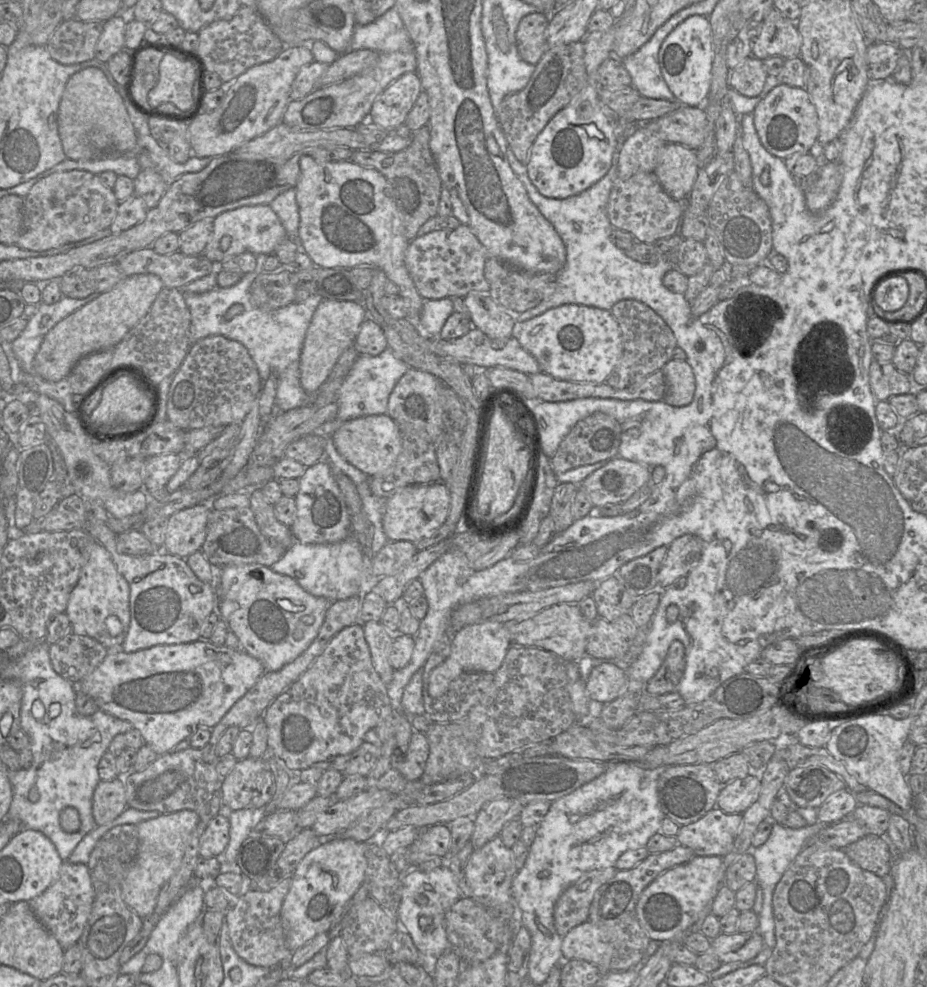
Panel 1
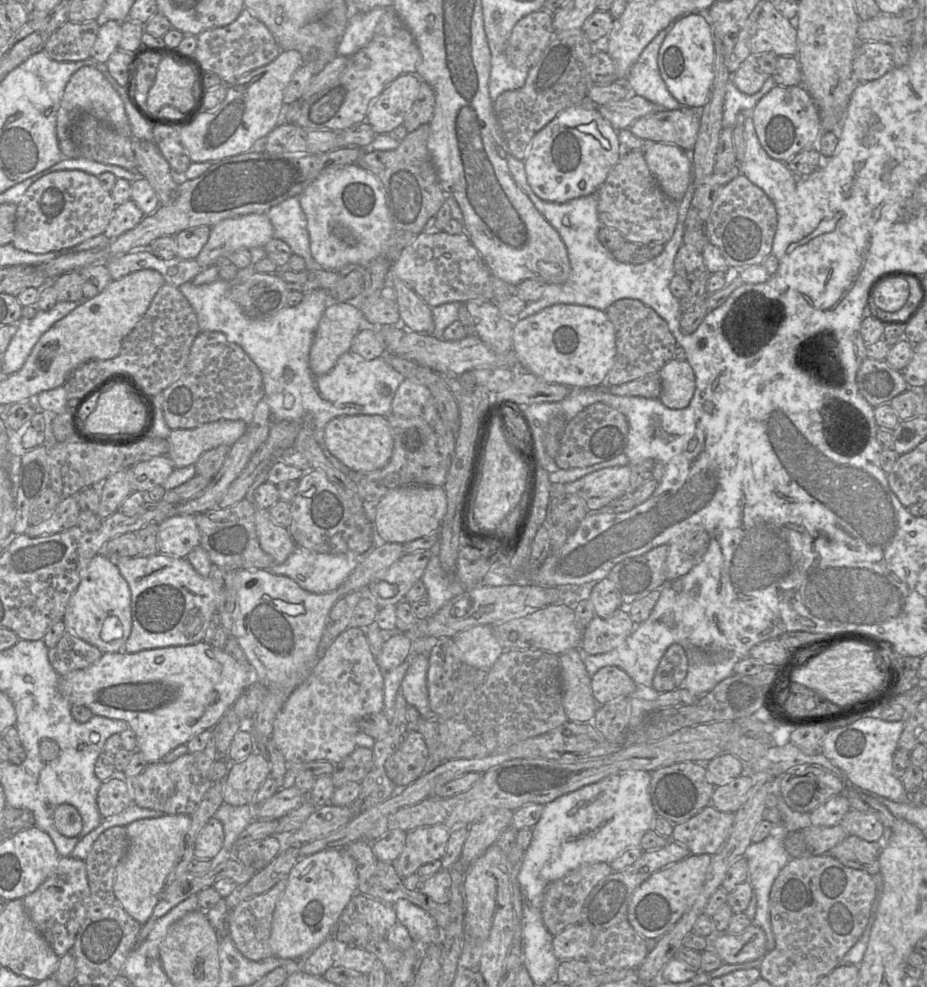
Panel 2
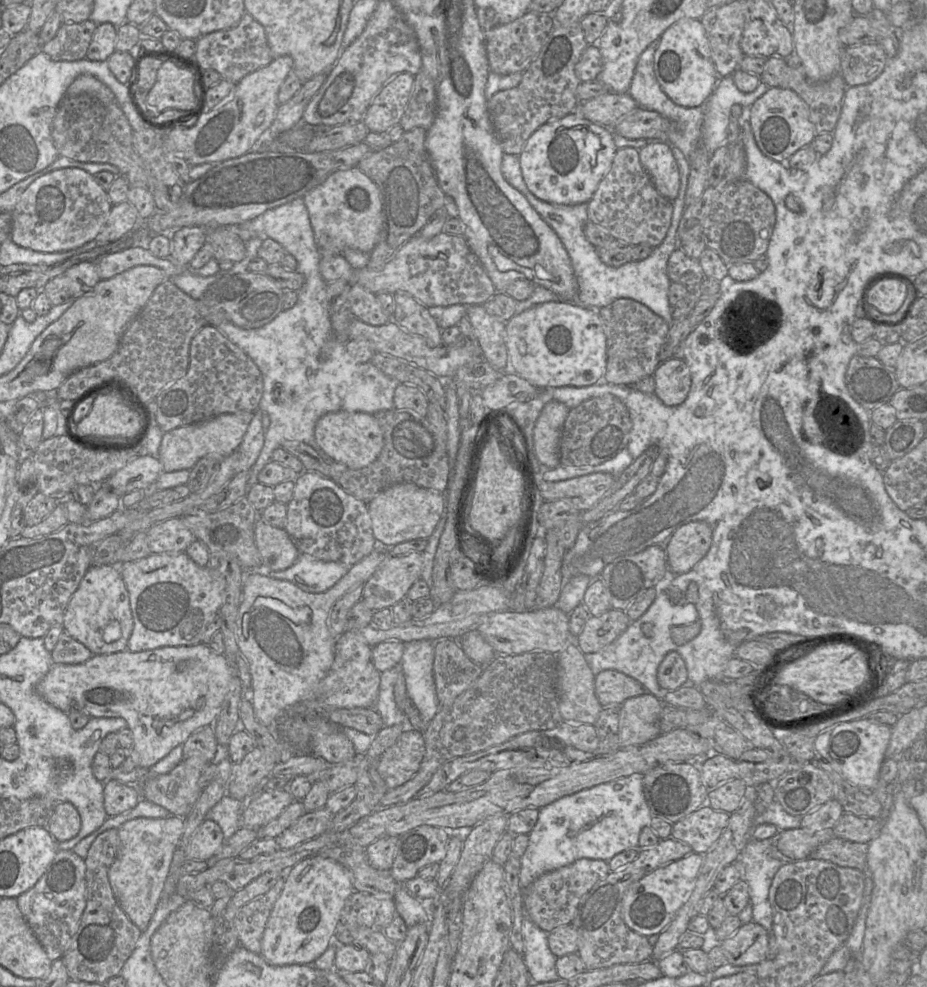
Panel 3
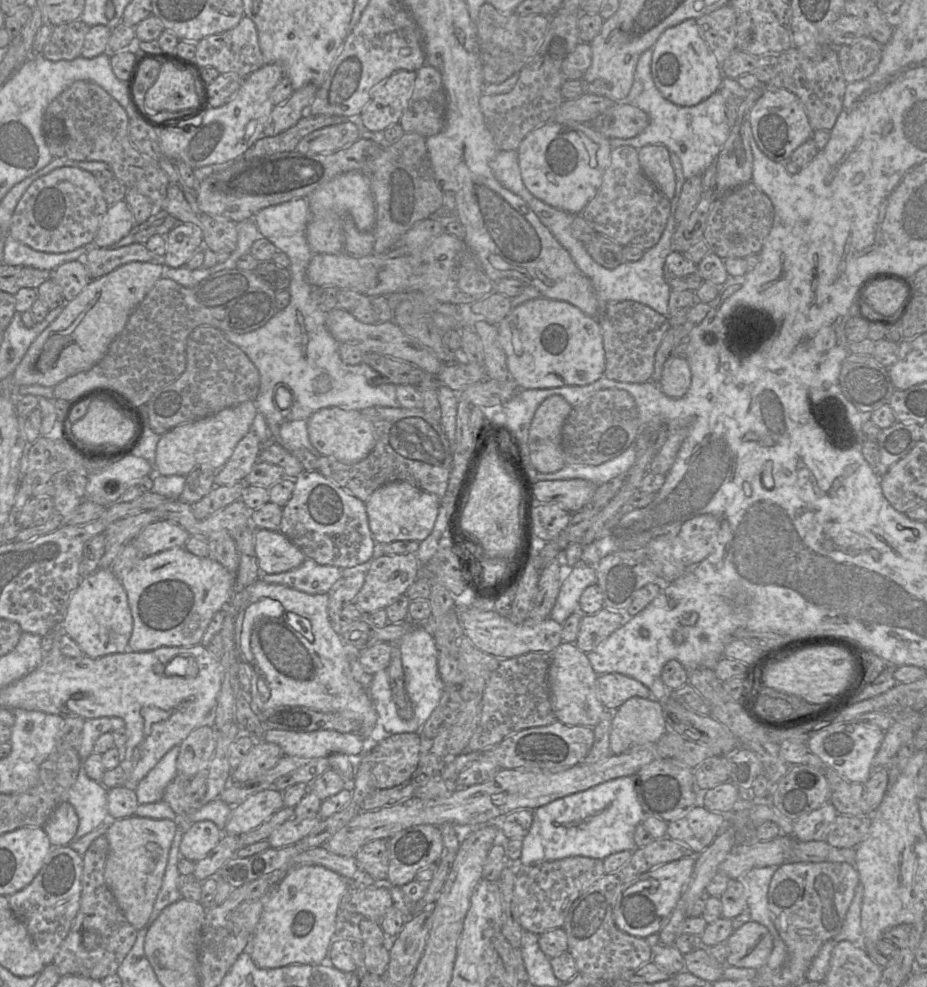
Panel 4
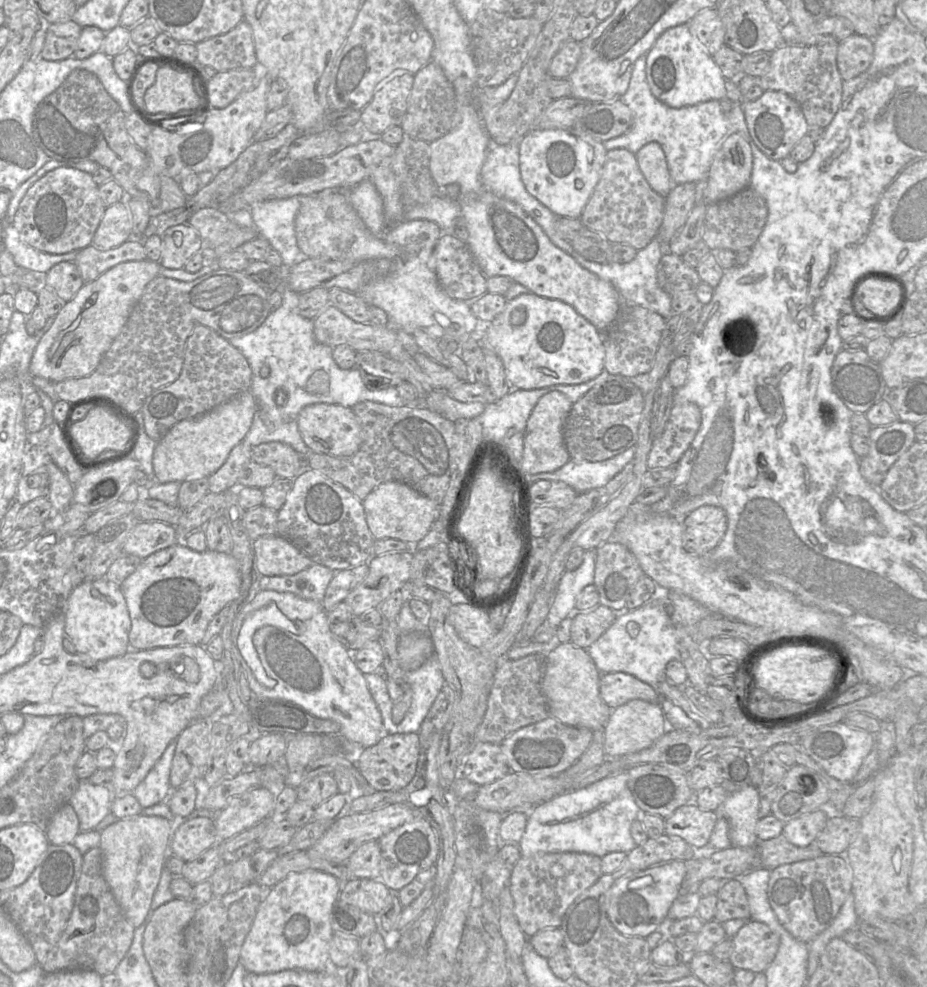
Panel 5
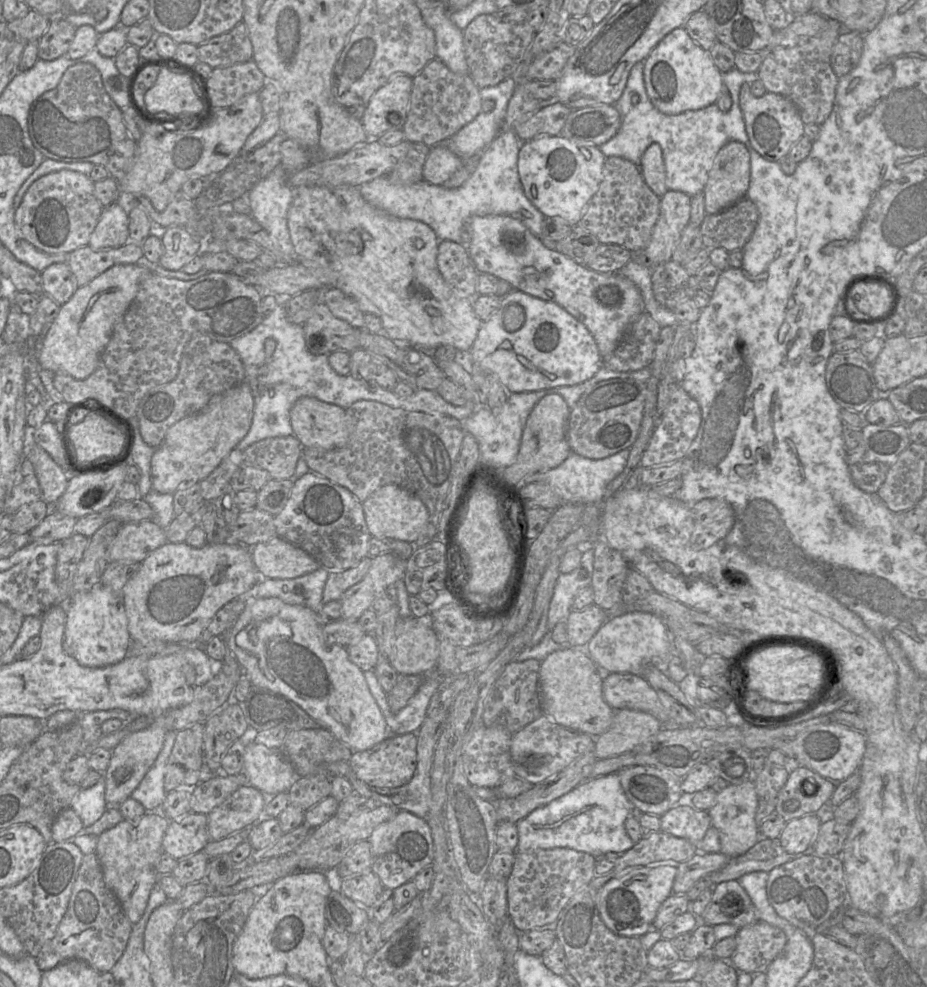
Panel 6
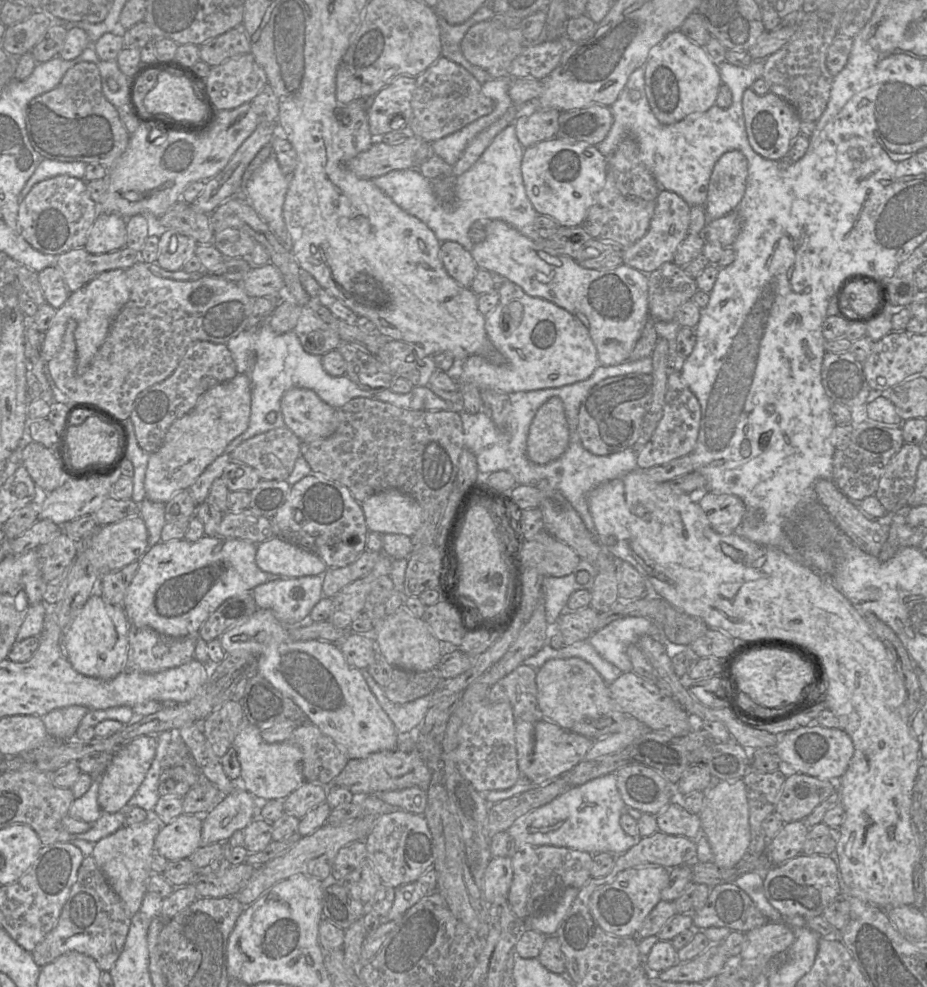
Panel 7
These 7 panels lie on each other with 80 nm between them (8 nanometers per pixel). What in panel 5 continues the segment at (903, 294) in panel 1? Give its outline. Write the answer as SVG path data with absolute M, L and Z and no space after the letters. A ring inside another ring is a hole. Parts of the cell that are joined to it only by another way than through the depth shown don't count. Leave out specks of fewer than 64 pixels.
M870 277L857 287L855 296L872 315L884 315L897 304L899 287L893 281Z

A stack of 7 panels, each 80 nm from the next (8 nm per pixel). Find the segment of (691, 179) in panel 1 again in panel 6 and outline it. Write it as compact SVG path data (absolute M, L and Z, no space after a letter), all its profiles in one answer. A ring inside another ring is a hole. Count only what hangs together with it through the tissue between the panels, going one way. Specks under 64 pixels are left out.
M652 143L643 153L640 171L645 183L659 197L668 191L666 186L666 169L659 144Z

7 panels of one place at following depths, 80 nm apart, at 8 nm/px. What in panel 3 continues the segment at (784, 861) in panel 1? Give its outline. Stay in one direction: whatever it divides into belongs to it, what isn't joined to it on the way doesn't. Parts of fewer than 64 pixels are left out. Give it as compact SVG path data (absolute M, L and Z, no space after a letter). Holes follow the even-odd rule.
M751 838L739 859L743 865L743 880L748 885L752 904L752 922L760 924L769 935L767 959L774 959L778 954L776 936L773 931L773 912L769 902L769 890L773 878L784 862L770 856L770 839Z

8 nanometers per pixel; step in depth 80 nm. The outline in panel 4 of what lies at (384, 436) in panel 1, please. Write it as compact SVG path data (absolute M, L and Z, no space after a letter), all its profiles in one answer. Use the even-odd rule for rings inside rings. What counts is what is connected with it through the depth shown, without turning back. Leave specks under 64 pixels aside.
M338 407L319 409L308 419L307 431L311 444L321 455L347 464L366 458L376 443L372 423L358 410L344 410Z

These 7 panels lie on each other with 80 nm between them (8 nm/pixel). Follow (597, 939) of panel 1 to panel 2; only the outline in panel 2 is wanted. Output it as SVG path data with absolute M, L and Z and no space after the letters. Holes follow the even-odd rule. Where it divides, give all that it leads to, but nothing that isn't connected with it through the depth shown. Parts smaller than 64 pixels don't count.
M574 924L553 936L555 956L561 960L586 960L593 946L593 936L583 924Z

